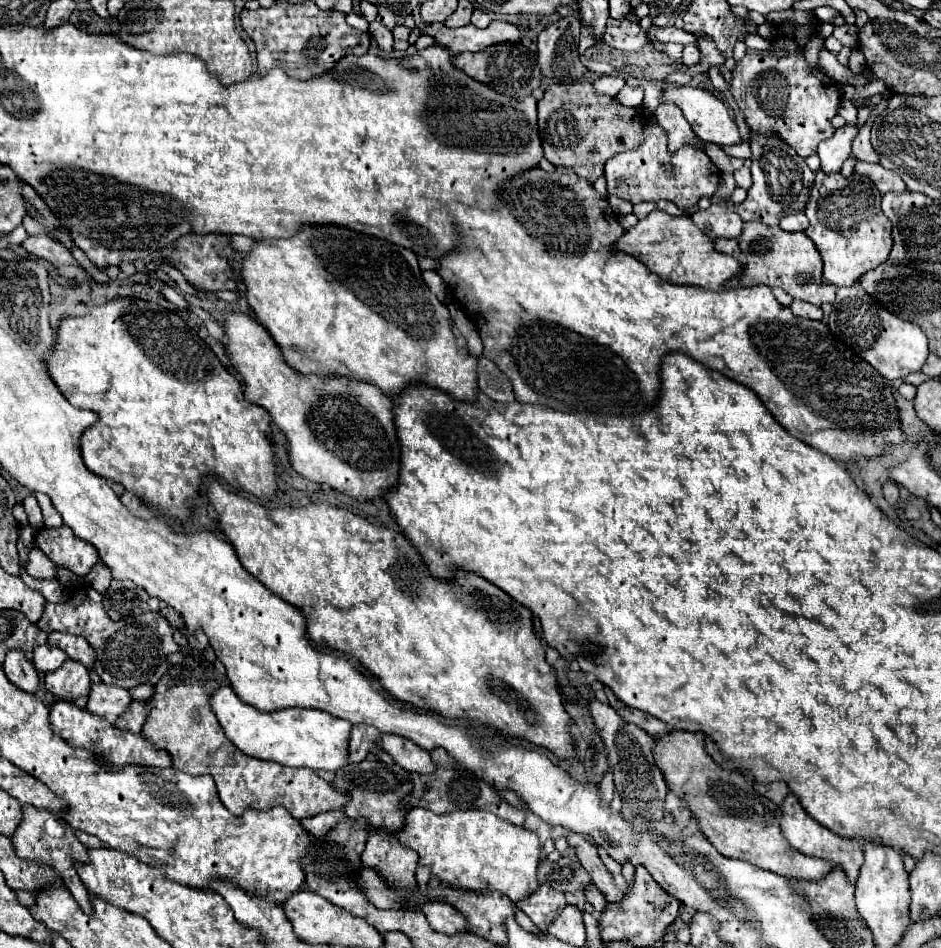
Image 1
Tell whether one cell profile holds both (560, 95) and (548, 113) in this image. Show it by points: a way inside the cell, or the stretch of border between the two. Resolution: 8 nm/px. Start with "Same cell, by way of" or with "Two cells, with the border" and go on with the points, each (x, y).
Same cell, by way of (553, 105)

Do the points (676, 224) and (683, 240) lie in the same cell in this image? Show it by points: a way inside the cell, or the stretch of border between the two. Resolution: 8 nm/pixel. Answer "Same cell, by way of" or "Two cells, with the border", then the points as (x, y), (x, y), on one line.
Same cell, by way of (684, 238)

